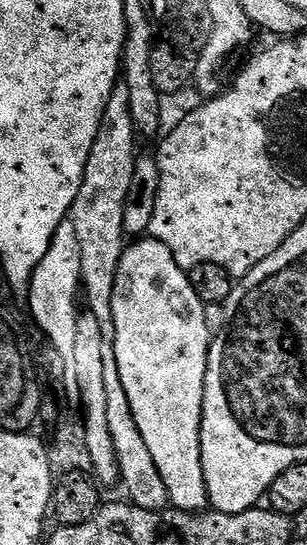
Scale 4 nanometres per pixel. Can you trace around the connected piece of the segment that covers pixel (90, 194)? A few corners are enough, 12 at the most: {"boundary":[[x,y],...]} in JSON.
{"boundary":[[129,87],[109,95],[69,218],[101,323],[109,431],[130,504],[168,508],[115,362],[113,287],[135,170]]}

